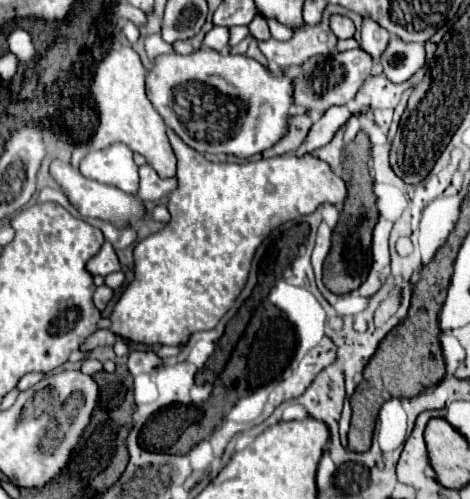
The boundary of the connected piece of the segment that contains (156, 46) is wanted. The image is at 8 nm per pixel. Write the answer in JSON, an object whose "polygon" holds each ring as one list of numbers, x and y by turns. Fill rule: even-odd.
{"polygon":[[160,33,144,37,144,49,146,49,146,53,148,53,150,59,156,59,162,53,172,53,172,45,164,43,164,39,162,39]]}

